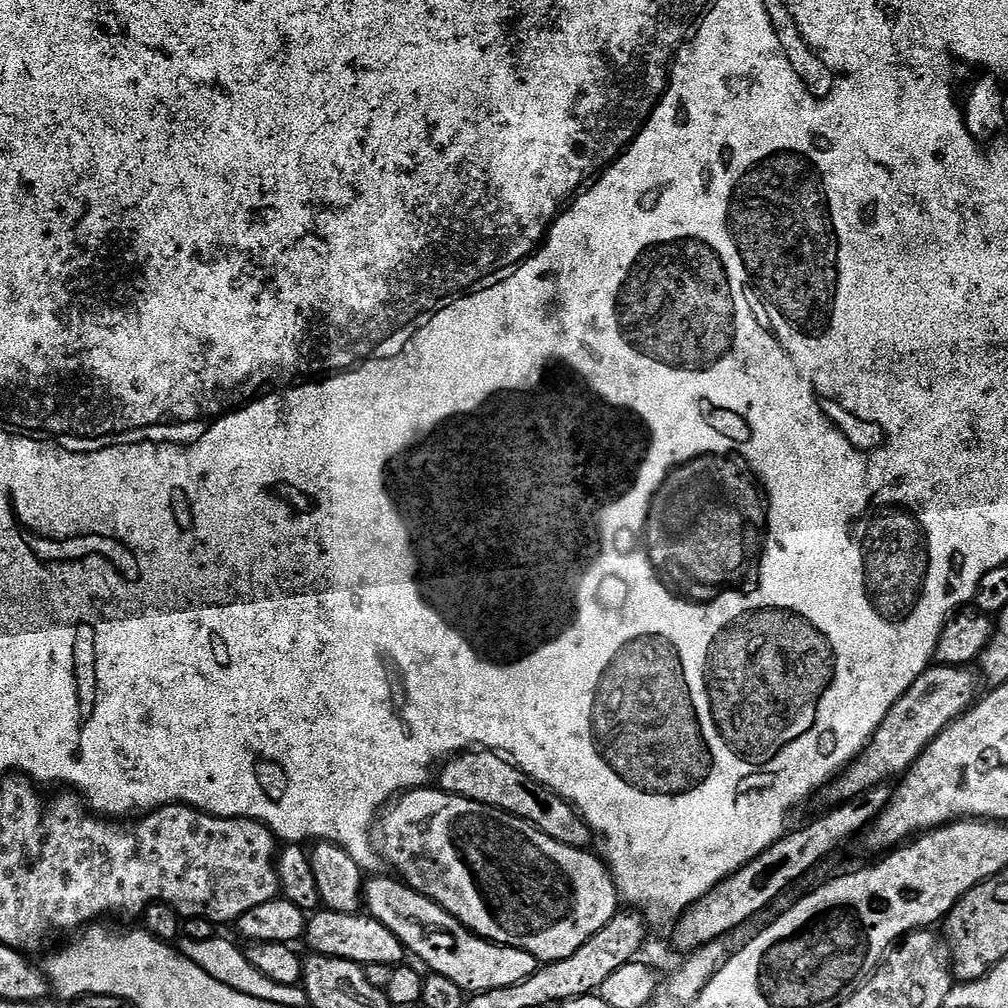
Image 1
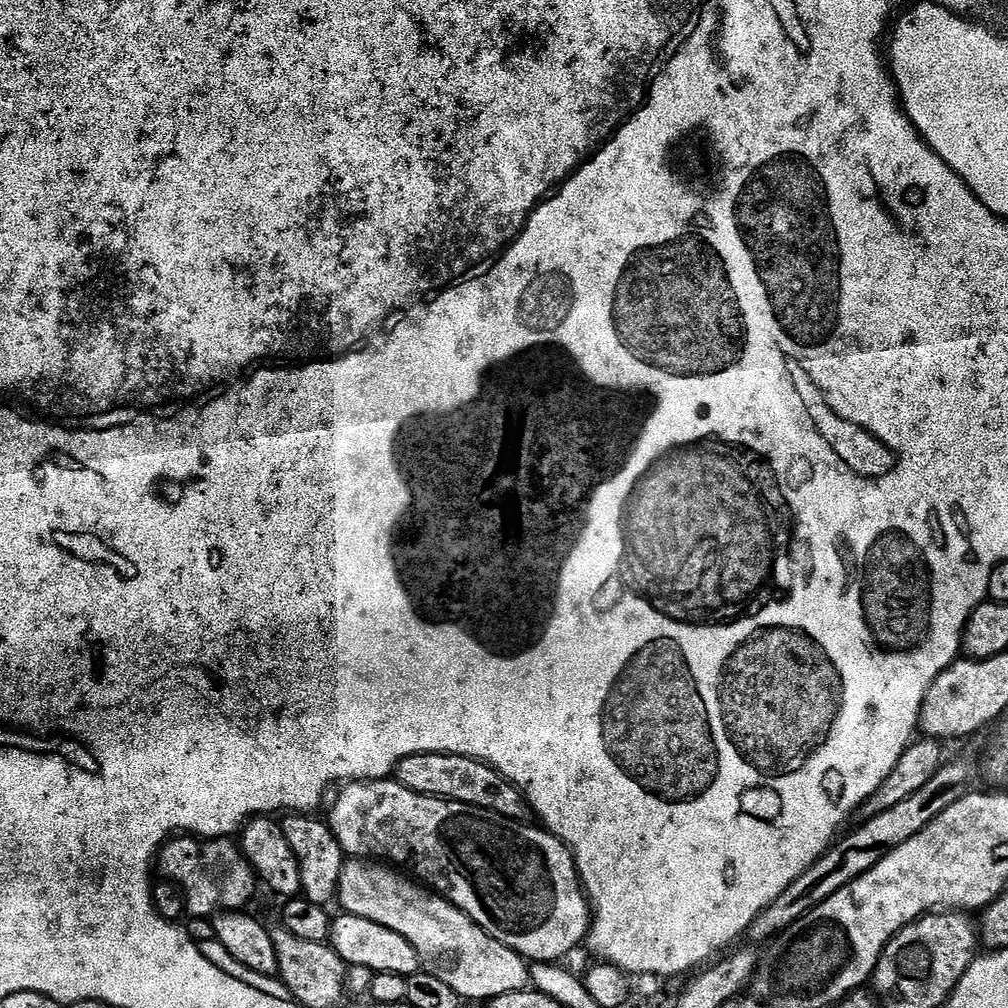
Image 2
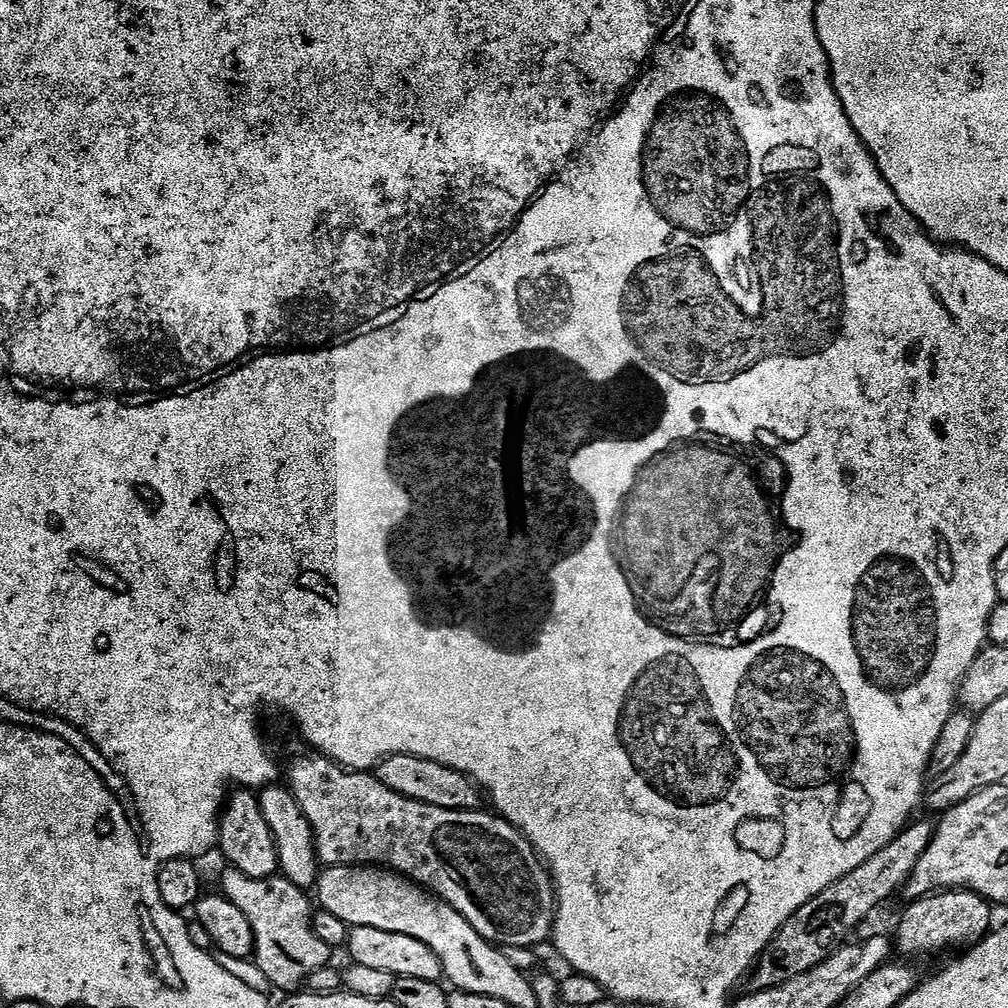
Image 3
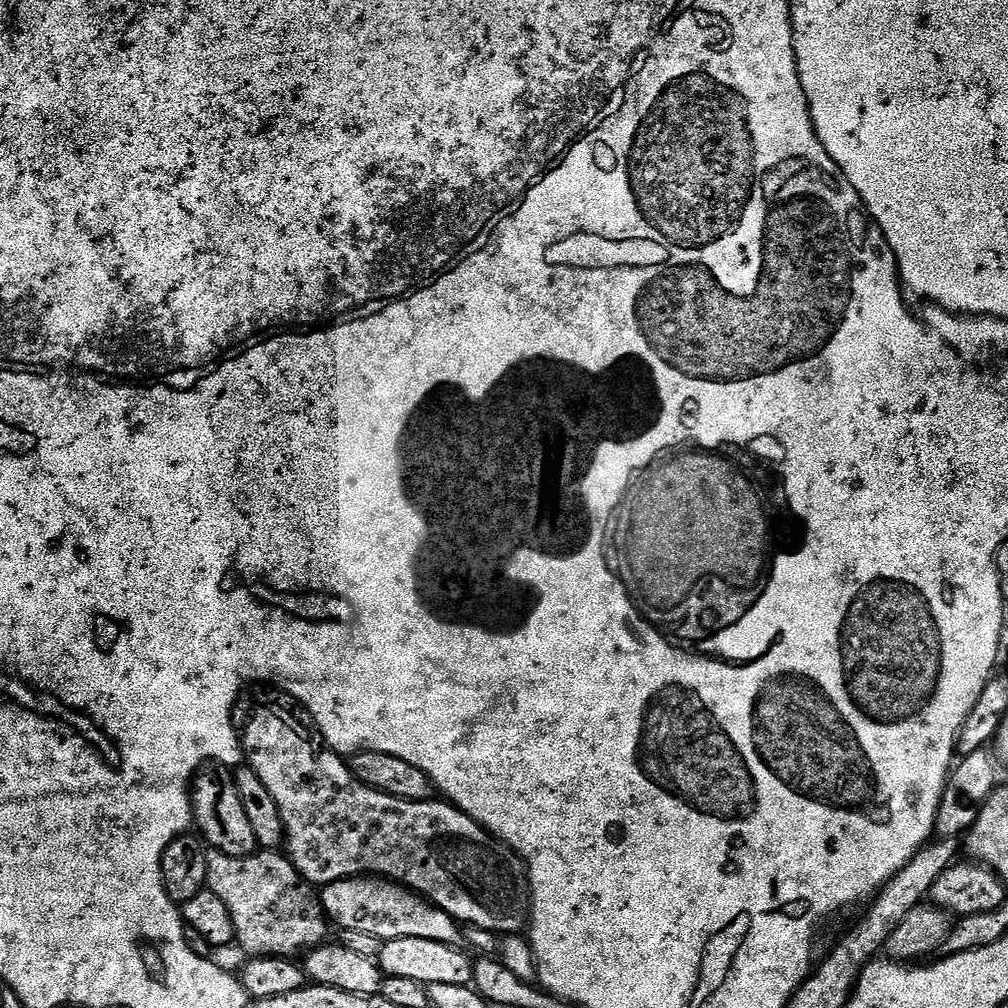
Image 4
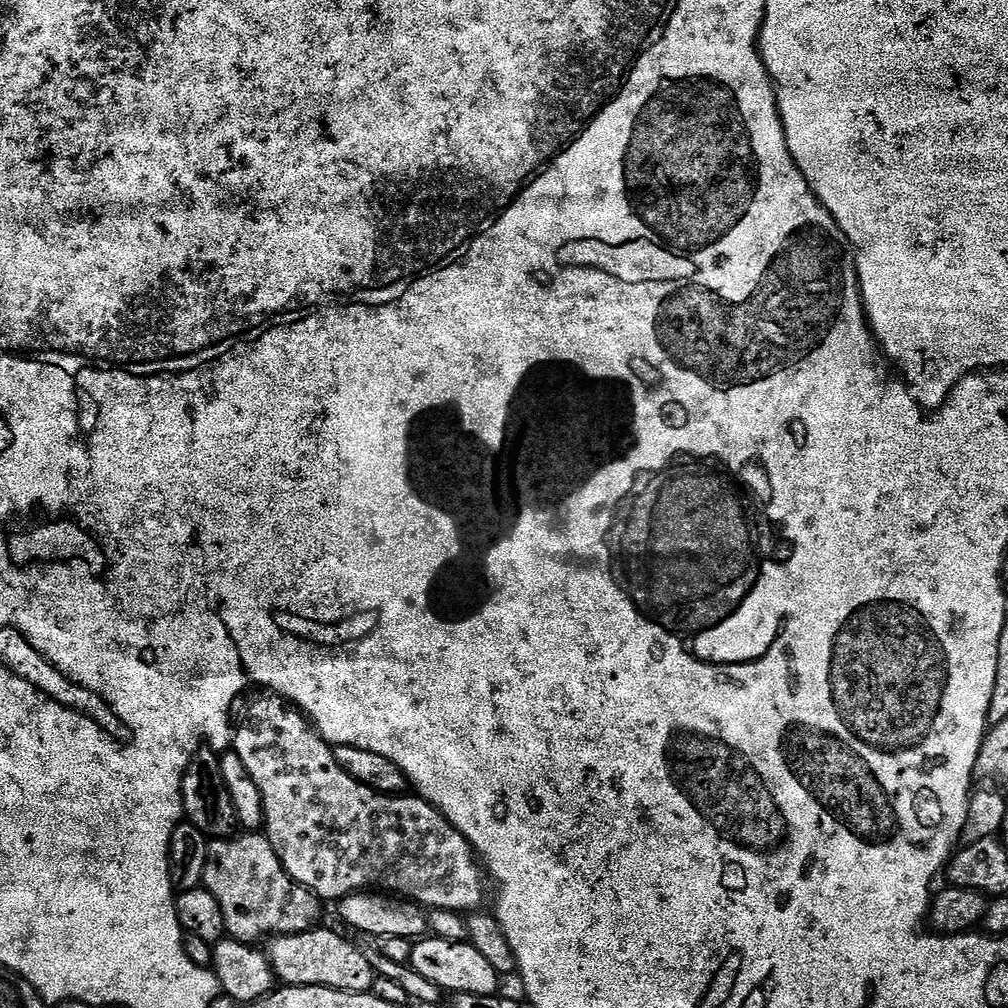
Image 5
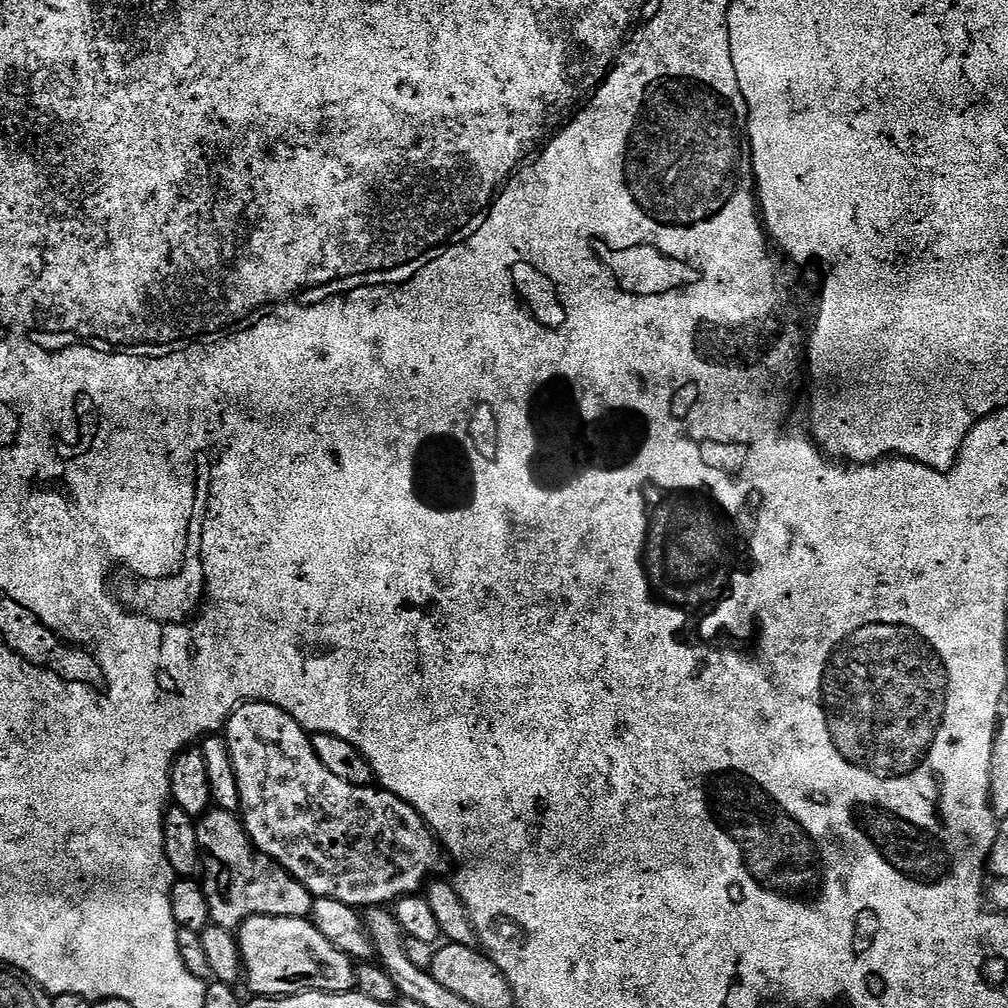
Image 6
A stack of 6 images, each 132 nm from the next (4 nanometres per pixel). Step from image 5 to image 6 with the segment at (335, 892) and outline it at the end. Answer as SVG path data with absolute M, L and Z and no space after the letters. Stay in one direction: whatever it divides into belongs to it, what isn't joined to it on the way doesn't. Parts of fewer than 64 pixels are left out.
M260 700L245 702L228 717L226 735L230 758L234 762L234 774L238 774L240 812L248 836L254 842L254 846L258 850L262 850L262 854L266 854L274 862L281 864L295 880L302 882L302 886L306 886L306 890L312 893L313 897L334 898L334 902L346 902L357 910L367 910L377 906L391 905L404 896L417 895L425 887L426 881L439 873L436 871L440 868L442 845L436 839L432 829L428 827L428 823L418 814L418 810L414 810L414 806L402 802L402 798L385 792L379 787L350 786L350 782L342 782L342 778L330 774L330 770L326 770L326 766L322 766L322 762L318 760L318 754L314 754L312 736L305 732L304 727L286 710L273 704L263 704Z

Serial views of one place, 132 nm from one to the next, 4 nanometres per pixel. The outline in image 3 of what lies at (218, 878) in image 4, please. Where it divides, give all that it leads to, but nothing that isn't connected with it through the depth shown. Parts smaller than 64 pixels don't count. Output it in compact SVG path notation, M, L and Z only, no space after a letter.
M228 866L225 869L219 891L250 921L256 947L254 962L262 974L266 974L273 989L281 988L284 994L295 993L307 985L310 974L333 963L334 950L312 929L314 904L305 889L294 886L294 882L279 874L270 878L250 878L237 868Z

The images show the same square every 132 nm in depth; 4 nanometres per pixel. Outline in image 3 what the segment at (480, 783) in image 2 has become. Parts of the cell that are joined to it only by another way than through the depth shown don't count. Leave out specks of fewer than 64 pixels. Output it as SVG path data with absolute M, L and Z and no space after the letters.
M394 754L381 760L376 765L374 774L378 782L386 786L386 790L394 790L394 794L402 794L402 798L410 798L426 806L438 806L442 810L451 812L474 812L481 807L482 792L476 781L450 766L442 766L442 762L410 754Z

